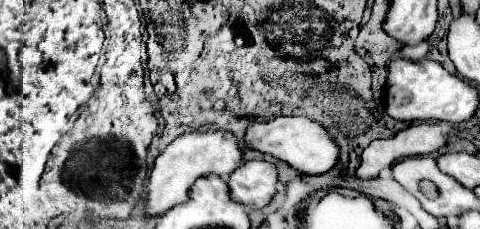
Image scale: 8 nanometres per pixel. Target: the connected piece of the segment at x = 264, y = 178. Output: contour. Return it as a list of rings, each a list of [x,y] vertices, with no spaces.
[[[247,161],[229,175],[229,191],[245,209],[265,207],[277,191],[277,169],[267,161]]]

